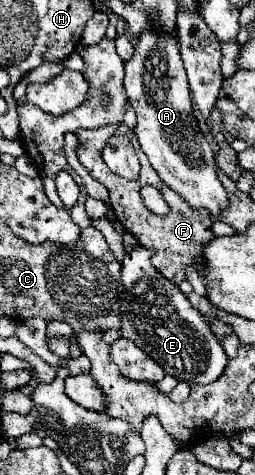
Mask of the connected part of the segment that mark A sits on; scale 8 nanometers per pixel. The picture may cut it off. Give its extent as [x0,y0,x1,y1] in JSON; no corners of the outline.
[123,31,229,219]

